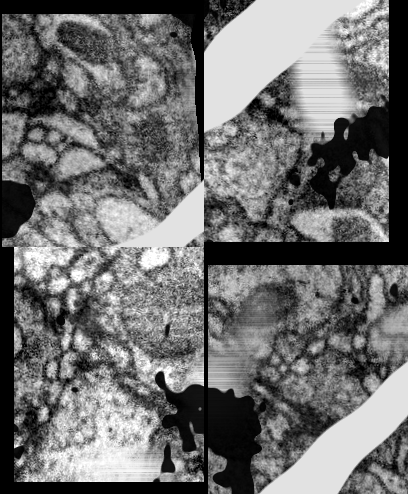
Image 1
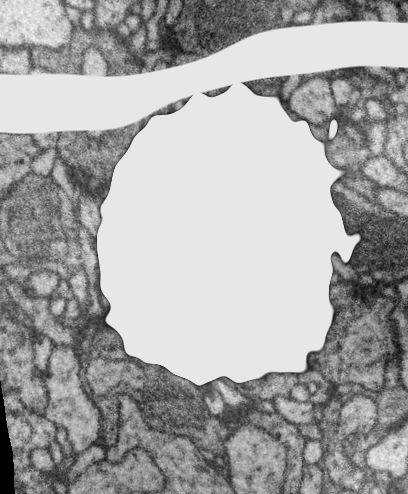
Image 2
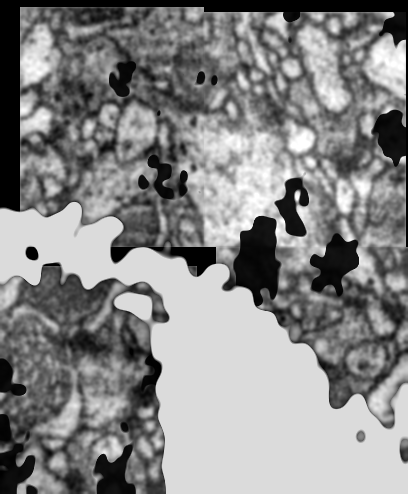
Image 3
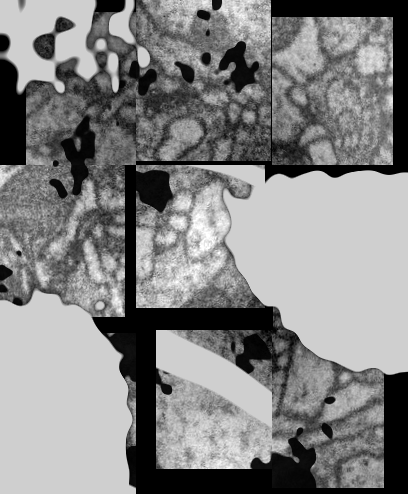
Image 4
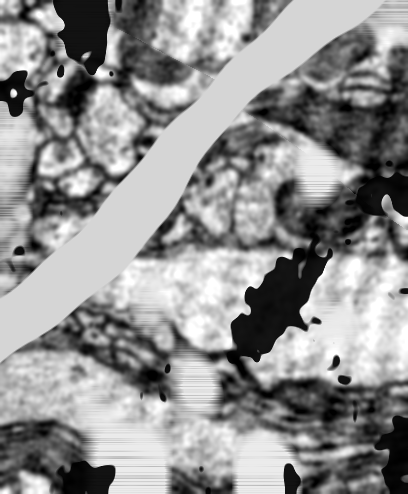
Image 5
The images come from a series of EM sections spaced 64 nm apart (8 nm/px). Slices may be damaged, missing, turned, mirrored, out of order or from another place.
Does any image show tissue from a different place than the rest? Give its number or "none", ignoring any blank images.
5

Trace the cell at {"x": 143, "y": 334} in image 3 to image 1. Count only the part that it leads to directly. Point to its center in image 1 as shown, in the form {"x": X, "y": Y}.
{"x": 379, "y": 348}

